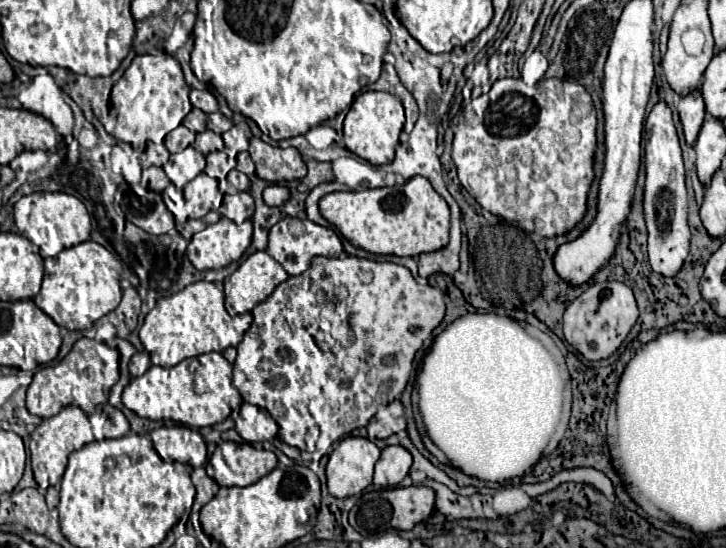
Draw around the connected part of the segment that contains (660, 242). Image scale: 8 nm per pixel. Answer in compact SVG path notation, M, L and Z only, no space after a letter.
M657 103L645 123L645 223L647 223L647 253L649 265L663 277L673 277L683 267L689 253L689 223L687 223L687 191L685 191L685 169L681 159L679 137L671 119L671 109L665 103Z

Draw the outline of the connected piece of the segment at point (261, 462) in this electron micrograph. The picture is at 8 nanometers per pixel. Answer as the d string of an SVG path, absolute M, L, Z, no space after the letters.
M225 441L208 459L206 473L221 487L247 487L277 467L273 451L255 449L251 443Z

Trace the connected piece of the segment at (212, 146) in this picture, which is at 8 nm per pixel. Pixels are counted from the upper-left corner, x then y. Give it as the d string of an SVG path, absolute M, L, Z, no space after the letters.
M207 129L202 133L198 133L195 139L195 149L199 149L201 153L211 153L221 151L225 148L222 136Z

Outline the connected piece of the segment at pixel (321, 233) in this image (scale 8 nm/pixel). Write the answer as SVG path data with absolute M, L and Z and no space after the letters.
M283 217L279 223L275 223L269 231L269 247L267 253L283 265L283 269L289 275L301 275L305 269L309 269L311 259L317 255L323 257L341 257L343 245L337 233L329 227L321 227L309 219L297 219L297 217Z

